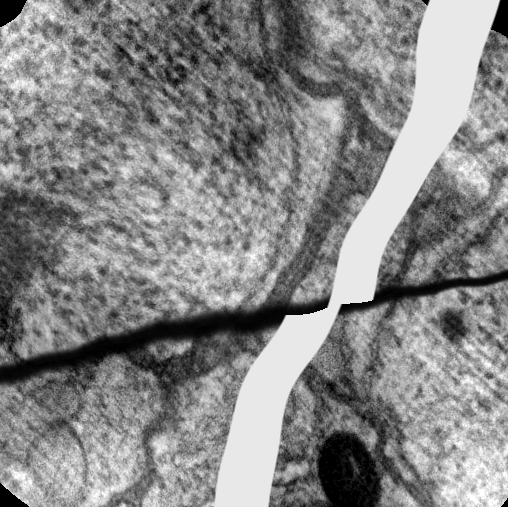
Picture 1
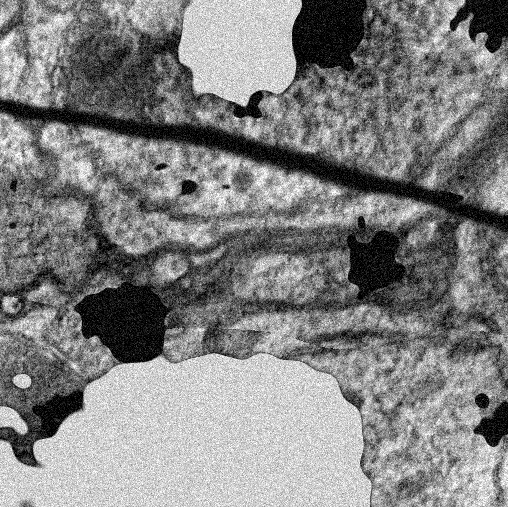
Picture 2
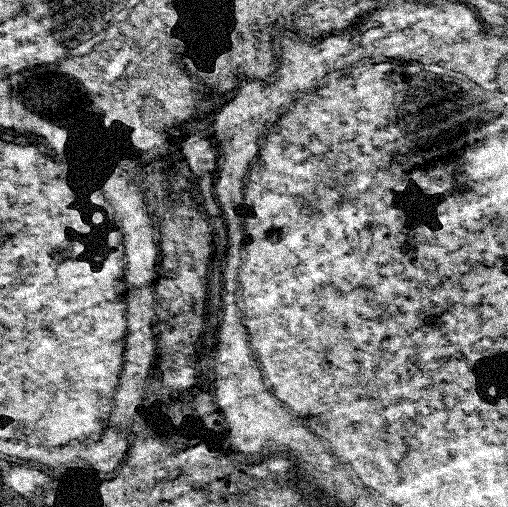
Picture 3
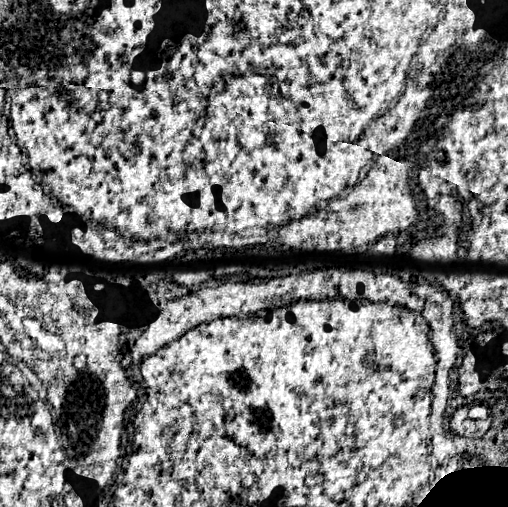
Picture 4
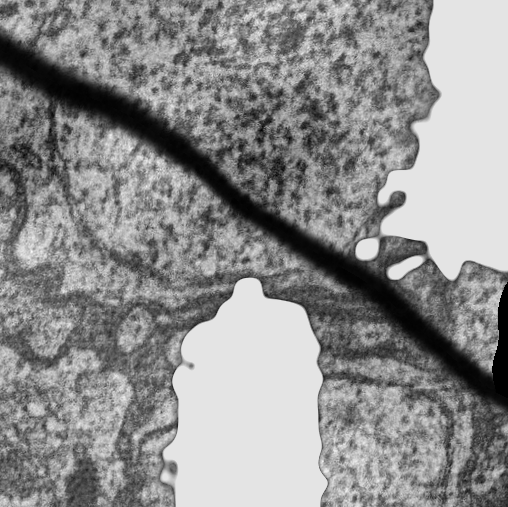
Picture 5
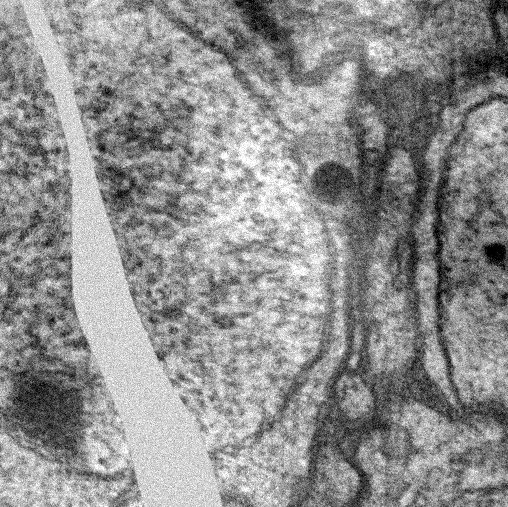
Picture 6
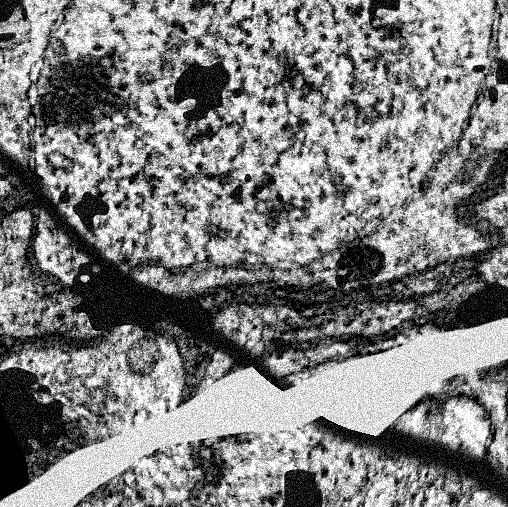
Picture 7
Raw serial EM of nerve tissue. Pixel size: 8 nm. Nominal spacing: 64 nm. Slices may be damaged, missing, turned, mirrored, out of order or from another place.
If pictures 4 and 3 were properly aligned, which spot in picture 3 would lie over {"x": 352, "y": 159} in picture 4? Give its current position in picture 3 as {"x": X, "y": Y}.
{"x": 299, "y": 397}

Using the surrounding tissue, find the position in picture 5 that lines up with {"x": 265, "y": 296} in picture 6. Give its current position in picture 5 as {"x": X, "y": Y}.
{"x": 219, "y": 226}

